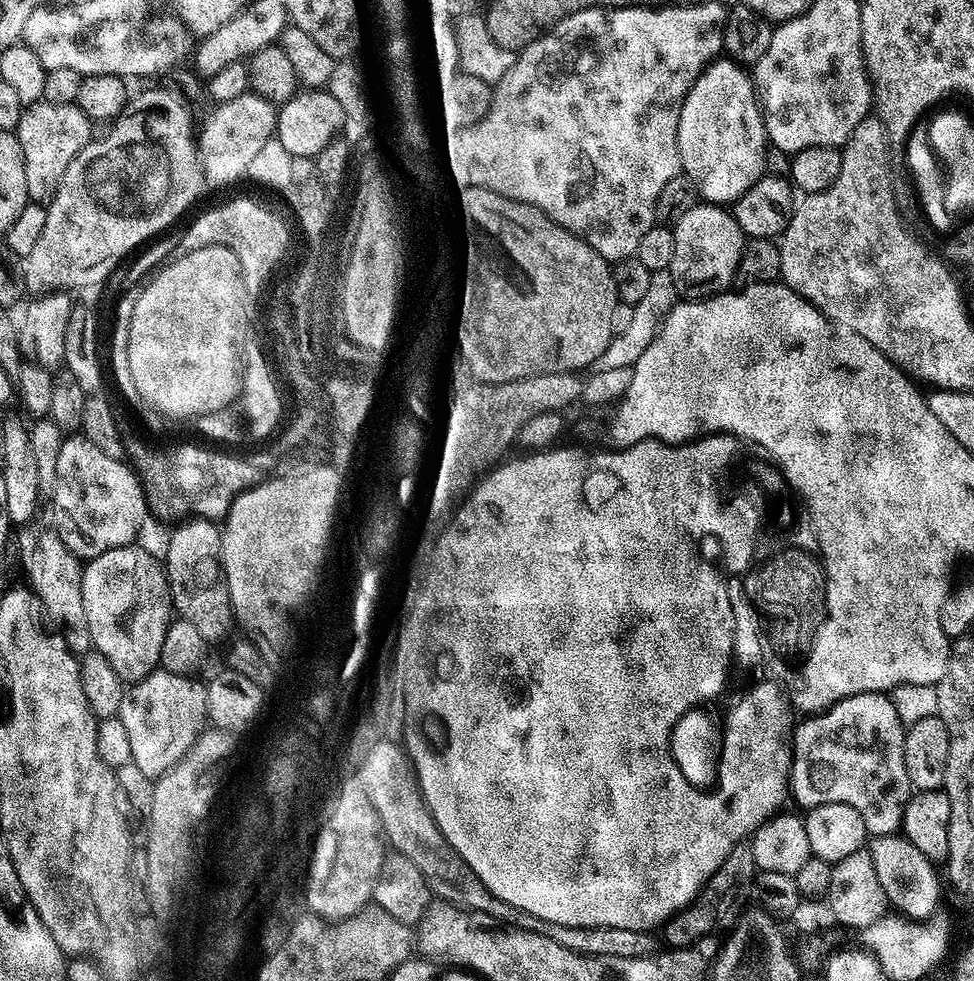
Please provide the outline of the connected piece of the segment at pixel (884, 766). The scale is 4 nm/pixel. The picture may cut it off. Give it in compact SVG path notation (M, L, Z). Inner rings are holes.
M867 692L866 694L854 694L850 698L842 698L834 706L830 706L824 712L809 715L807 718L795 725L792 734L792 766L788 773L790 785L790 796L794 801L801 804L801 809L807 810L814 806L822 806L830 802L842 802L846 806L854 806L858 814L862 814L862 822L866 826L869 837L873 836L894 836L901 831L904 822L904 811L908 805L908 799L914 795L914 789L910 778L906 774L906 764L904 762L904 734L906 726L894 714L891 695L882 692Z

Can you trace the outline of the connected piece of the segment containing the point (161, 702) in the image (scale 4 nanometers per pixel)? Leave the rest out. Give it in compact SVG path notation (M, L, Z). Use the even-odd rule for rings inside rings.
M153 670L125 691L118 715L130 741L132 763L150 778L170 771L196 741L206 724L204 684L182 672Z

